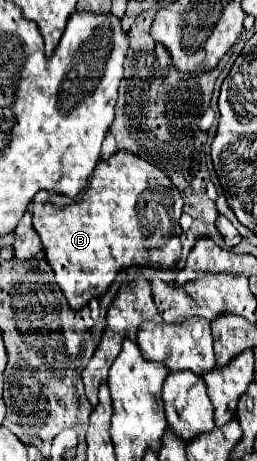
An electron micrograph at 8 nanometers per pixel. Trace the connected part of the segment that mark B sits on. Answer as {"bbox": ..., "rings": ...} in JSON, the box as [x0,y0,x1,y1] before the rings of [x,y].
{"bbox":[32,152,182,310],"rings":[[[116,152],[108,160],[98,162],[98,172],[92,174],[82,196],[66,198],[40,190],[32,202],[34,230],[40,236],[46,260],[54,272],[54,280],[72,310],[80,310],[88,306],[92,298],[104,296],[114,284],[116,274],[128,266],[148,266],[160,270],[174,268],[182,252],[182,228],[178,224],[180,214],[182,194],[170,182],[170,178],[162,170],[150,168],[148,162],[132,156],[130,152]]]}

